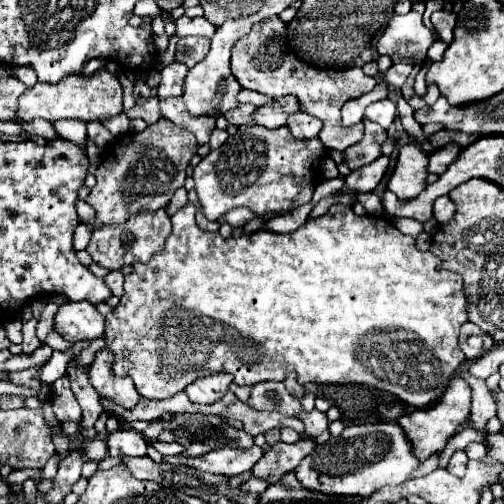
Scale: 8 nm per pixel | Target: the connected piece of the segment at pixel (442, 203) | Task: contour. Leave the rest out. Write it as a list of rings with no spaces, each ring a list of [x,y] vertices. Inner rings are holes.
[[[443,195],[443,197],[437,197],[435,199],[435,205],[433,205],[433,215],[439,223],[447,223],[447,219],[453,219],[453,213],[455,213],[455,203]]]

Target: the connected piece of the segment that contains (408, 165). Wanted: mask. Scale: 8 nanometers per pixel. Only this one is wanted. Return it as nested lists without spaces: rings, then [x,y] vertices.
[[[415,143],[399,147],[395,169],[389,177],[389,191],[393,191],[401,201],[417,197],[425,189],[425,163],[427,153],[423,153]]]

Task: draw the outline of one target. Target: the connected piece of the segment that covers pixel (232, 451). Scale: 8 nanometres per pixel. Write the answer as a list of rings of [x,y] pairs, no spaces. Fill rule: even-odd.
[[[253,445],[251,449],[239,449],[239,447],[223,447],[217,451],[211,451],[207,455],[201,457],[193,457],[199,459],[197,463],[203,467],[195,467],[195,465],[187,465],[205,473],[215,473],[215,475],[241,475],[245,471],[249,471],[261,457],[265,455],[265,451],[257,445]],[[207,461],[207,463],[205,463]]]

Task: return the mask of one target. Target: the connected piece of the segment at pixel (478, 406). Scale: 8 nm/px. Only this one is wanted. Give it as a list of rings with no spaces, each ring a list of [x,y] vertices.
[[[469,372],[461,376],[471,385],[471,413],[470,420],[475,429],[485,432],[483,444],[487,443],[487,421],[497,414],[495,400],[488,390],[485,380],[473,377]]]

